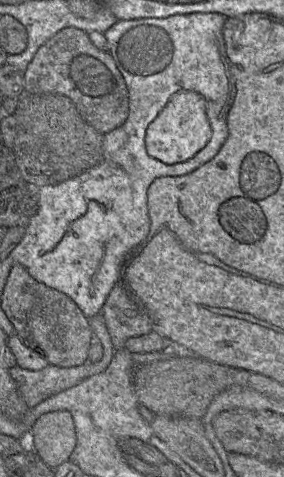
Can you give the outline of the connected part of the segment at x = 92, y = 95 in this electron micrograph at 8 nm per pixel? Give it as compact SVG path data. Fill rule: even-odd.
M65 27L44 43L28 64L24 75L25 92L62 94L74 103L83 119L101 134L121 126L129 113L128 90L124 78L109 52L98 49L88 34L75 27Z

